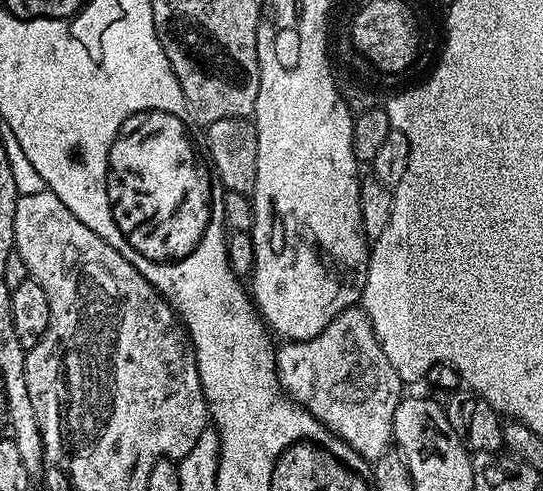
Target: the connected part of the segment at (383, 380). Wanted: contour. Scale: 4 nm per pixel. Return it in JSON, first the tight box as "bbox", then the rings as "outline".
{"bbox":[276,308,405,463],"outline":[[[362,308],[346,309],[308,341],[288,341],[277,349],[276,368],[284,393],[304,405],[319,422],[374,463],[393,443],[393,415],[405,396],[405,382],[393,371]]]}

